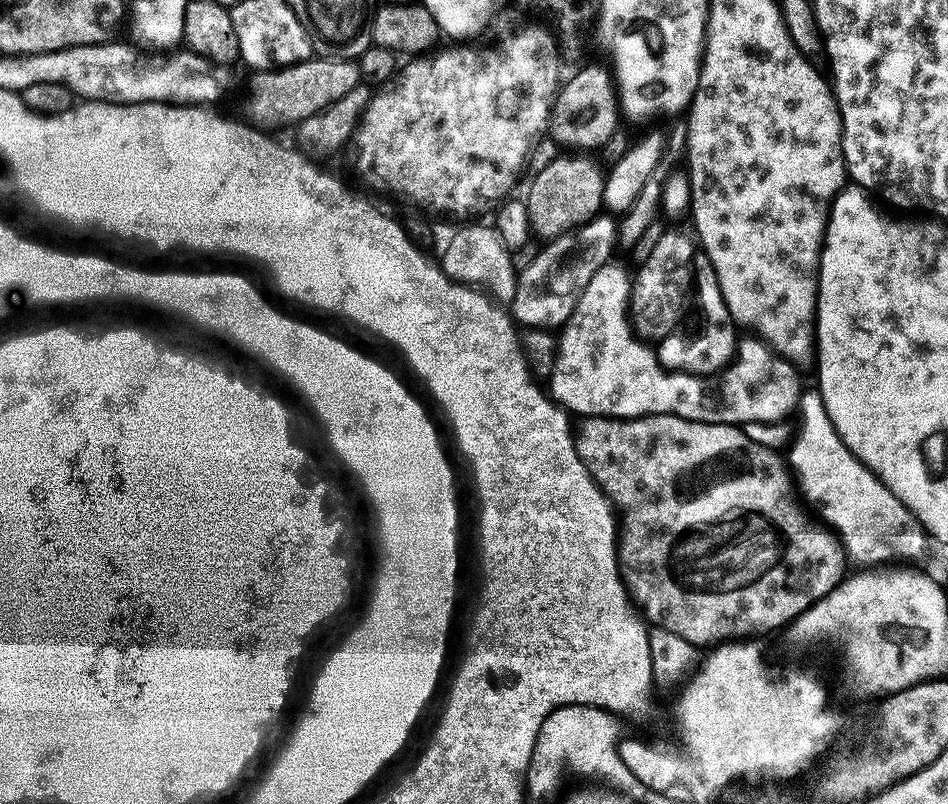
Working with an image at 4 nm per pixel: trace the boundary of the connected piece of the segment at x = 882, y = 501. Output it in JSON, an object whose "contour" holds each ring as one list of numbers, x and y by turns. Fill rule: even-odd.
{"contour":[[805,391,801,395,798,412,799,415,804,415,804,425,801,426,800,433,797,434,796,441,792,444,790,468,798,477,799,487,801,484,810,495,820,496,825,510,832,512,831,527,836,529,840,524,856,524,856,528,860,528,860,524,864,524,864,520,868,520,868,524,872,524,872,520,880,520,880,524,888,524,888,548,892,548,892,552,904,552,904,556,923,557,926,533,923,526,916,521,916,515,861,460,853,457,852,451,843,444,840,436,834,430,830,418,824,412,824,404,815,391],[833,454,843,454,849,462,843,462,840,458,833,461,828,460]]}

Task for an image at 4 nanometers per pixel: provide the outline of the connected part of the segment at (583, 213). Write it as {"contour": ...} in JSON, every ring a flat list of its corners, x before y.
{"contour":[[564,154,568,156,560,156,557,160,552,160,548,165,545,166,544,169,541,170,540,173,537,174,536,177,532,180,532,185,528,188,528,196,526,195,526,203,528,205,528,213,530,214,530,226,532,227,533,233,538,237,541,236,541,241,551,242,556,239,557,236,564,236,568,233,574,233,577,228,583,227,584,224,589,224,592,220,595,220,598,213,601,211,603,202,604,202,604,178,605,173,600,172,600,168,595,164,592,160,587,160,587,155,584,154]]}

